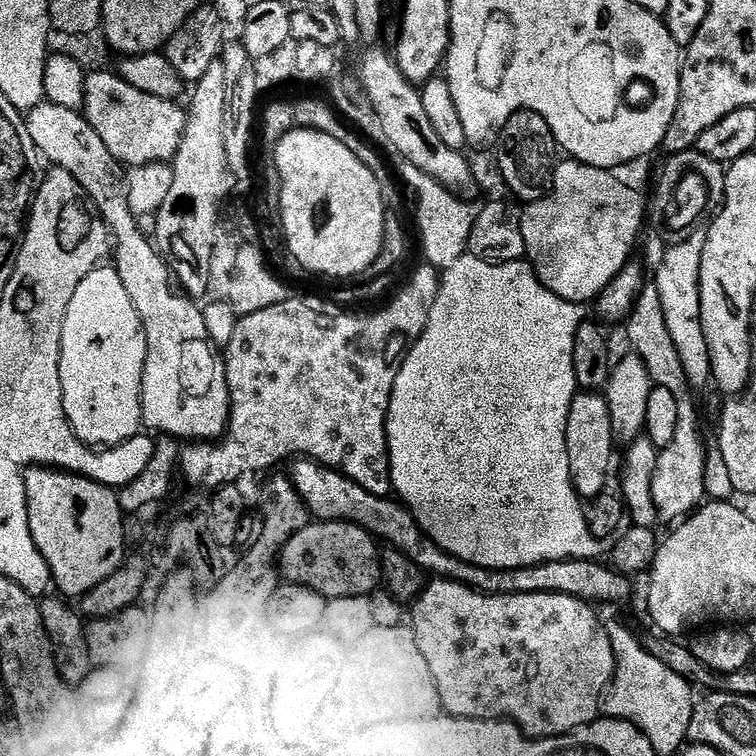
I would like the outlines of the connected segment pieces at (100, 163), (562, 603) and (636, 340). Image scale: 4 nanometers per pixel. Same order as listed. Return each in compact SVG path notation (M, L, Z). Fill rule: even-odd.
M42 103L33 108L26 116L30 138L34 138L34 146L40 151L45 161L49 160L52 168L61 168L71 174L86 190L86 194L96 203L100 217L107 226L111 239L114 241L115 270L121 278L130 301L141 316L145 327L148 353L146 354L144 373L141 380L141 418L143 427L156 434L171 436L180 442L215 442L228 429L228 415L232 409L228 383L224 373L224 362L217 345L212 343L206 330L204 313L201 305L187 294L176 296L174 277L167 262L156 251L156 245L151 239L144 237L140 229L141 221L131 212L128 201L128 186L126 172L119 160L106 150L106 142L98 138L98 130L90 126L87 116L75 108Z
M436 578L425 587L411 605L410 627L418 638L418 646L422 646L422 654L426 654L426 662L430 662L430 670L434 670L434 678L440 687L440 698L444 712L462 714L463 716L518 720L529 725L536 735L551 738L571 734L581 726L591 725L601 715L599 712L602 712L602 701L605 699L612 678L616 674L616 659L614 658L614 650L610 646L608 629L603 623L600 625L595 610L597 611L591 603L557 592L554 594L502 594L501 596L492 596L488 592L477 592L474 588L458 584L455 580Z
M645 285L624 327L632 346L631 351L642 358L653 383L659 388L670 390L678 400L678 427L674 442L657 453L651 498L661 515L678 514L680 518L684 518L705 503L704 471L707 451L706 443L700 437L700 428L696 425L696 404L692 401L694 392L684 376L682 362L670 339L670 332L662 315L661 298L655 285Z

